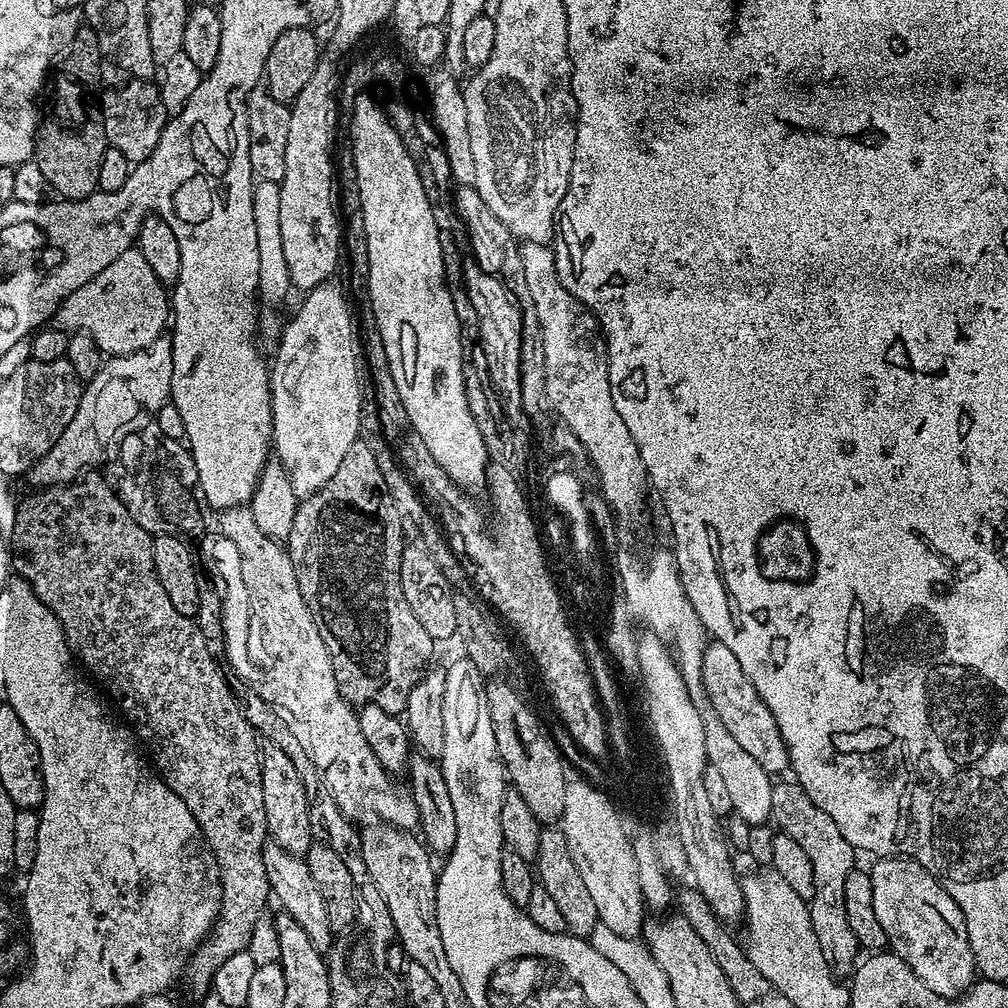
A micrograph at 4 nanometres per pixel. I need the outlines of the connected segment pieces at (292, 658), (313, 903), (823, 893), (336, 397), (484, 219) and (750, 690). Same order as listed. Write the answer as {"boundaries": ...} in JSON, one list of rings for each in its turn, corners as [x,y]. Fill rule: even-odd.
{"boundaries":[[[[260,534],[257,540],[236,540],[238,554],[241,555],[242,579],[248,580],[249,606],[251,619],[260,616],[260,620],[268,620],[268,652],[272,652],[274,666],[272,674],[266,678],[268,692],[267,703],[273,709],[288,708],[288,716],[292,719],[292,728],[296,731],[296,740],[304,751],[304,756],[320,771],[324,779],[327,795],[332,796],[341,814],[347,818],[353,818],[365,808],[377,821],[391,825],[393,828],[412,830],[419,825],[418,810],[414,806],[411,795],[403,787],[392,784],[393,777],[380,764],[375,752],[370,750],[366,738],[359,729],[358,712],[353,705],[344,699],[344,695],[338,690],[338,682],[334,678],[334,666],[328,658],[326,642],[322,642],[322,634],[316,625],[316,619],[312,611],[306,606],[306,602],[300,593],[300,587],[294,574],[294,566],[290,562],[285,545],[279,540],[269,539],[267,535]]],[[[271,842],[265,843],[262,850],[262,866],[266,866],[266,878],[271,895],[275,899],[276,896],[280,899],[280,904],[284,907],[281,909],[292,916],[294,922],[302,926],[302,930],[306,930],[306,938],[310,938],[316,949],[324,954],[332,947],[334,931],[332,932],[332,924],[328,921],[328,904],[324,901],[323,890],[320,889],[321,881],[314,868],[312,872],[308,862],[307,859],[290,854],[282,850],[282,846]]],[[[795,782],[777,783],[773,787],[771,819],[774,824],[776,820],[775,827],[779,831],[794,838],[794,842],[798,842],[798,846],[802,846],[802,850],[806,850],[806,854],[814,866],[816,889],[808,910],[814,926],[814,934],[818,938],[818,946],[822,946],[822,954],[828,959],[828,964],[833,972],[837,977],[844,978],[844,975],[847,977],[858,964],[858,959],[856,960],[858,945],[854,938],[854,930],[850,930],[850,918],[846,916],[846,902],[844,901],[846,880],[857,867],[857,849],[853,848],[850,842],[846,842],[846,838],[842,838],[842,830],[838,830],[834,818],[830,818],[830,814],[826,814],[818,806],[814,806],[814,802]]],[[[336,282],[320,284],[305,296],[292,321],[283,325],[276,361],[270,364],[274,452],[302,495],[329,476],[344,450],[357,443],[360,410],[353,305]]],[[[459,185],[454,192],[453,205],[458,216],[466,227],[468,237],[472,244],[473,259],[479,264],[479,268],[487,273],[497,275],[504,280],[507,288],[511,290],[517,304],[523,314],[524,344],[521,352],[520,375],[538,374],[543,371],[545,350],[542,345],[541,323],[538,310],[535,309],[534,298],[527,289],[525,268],[522,266],[519,241],[504,223],[494,217],[482,196],[478,194],[475,185]]],[[[712,642],[704,651],[704,692],[708,696],[707,703],[716,711],[718,718],[722,718],[722,726],[730,730],[742,750],[748,751],[762,770],[770,774],[789,771],[788,747],[782,738],[782,730],[778,730],[778,722],[774,722],[774,714],[770,714],[746,670],[742,670],[738,658],[725,644]]]]}

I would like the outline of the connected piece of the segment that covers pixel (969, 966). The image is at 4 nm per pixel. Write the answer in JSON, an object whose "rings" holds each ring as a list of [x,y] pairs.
{"rings":[[[880,858],[870,868],[874,912],[886,930],[888,948],[901,956],[934,990],[934,994],[959,998],[971,989],[978,976],[976,959],[968,941],[964,915],[936,877],[907,858]]]}

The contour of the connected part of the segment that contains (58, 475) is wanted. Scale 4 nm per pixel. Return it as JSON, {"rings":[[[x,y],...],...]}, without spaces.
{"rings":[[[162,334],[149,348],[137,352],[127,352],[124,356],[114,356],[105,359],[100,365],[96,376],[83,385],[78,410],[74,410],[74,418],[62,430],[62,434],[54,442],[52,449],[36,461],[30,469],[30,477],[40,488],[50,488],[57,484],[70,484],[81,474],[87,473],[95,464],[107,465],[109,461],[117,459],[123,441],[127,436],[134,437],[147,426],[155,417],[163,404],[169,403],[172,394],[172,349],[171,339]]]}

